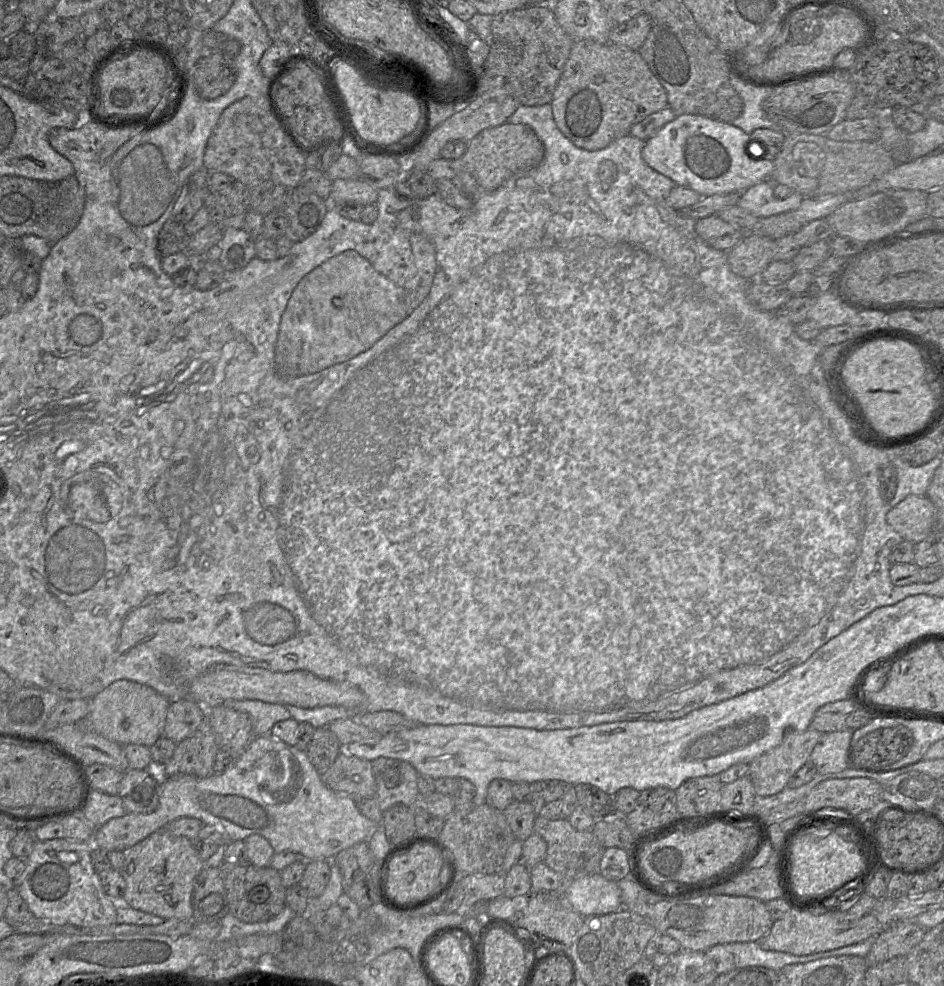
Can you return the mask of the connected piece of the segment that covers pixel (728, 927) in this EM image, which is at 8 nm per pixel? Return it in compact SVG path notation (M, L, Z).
M704 894L658 901L650 906L647 918L657 934L674 938L682 950L698 952L723 943L759 942L774 923L766 904L753 897Z

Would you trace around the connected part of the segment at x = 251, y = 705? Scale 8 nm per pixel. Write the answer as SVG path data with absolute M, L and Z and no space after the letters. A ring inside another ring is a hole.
M244 699L225 701L222 705L246 713L250 717L255 737L270 734L271 729L277 722L291 718L287 706L282 704Z

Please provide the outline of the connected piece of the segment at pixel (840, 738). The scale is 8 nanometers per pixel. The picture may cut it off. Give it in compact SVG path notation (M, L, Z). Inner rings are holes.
M853 731L822 733L809 759L818 774L839 773L849 767L849 748Z

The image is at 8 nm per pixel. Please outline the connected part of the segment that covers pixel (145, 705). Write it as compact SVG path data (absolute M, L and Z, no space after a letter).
M118 680L90 699L88 714L81 724L120 746L138 744L151 747L163 736L170 704L171 702L168 699L146 685L129 680Z

